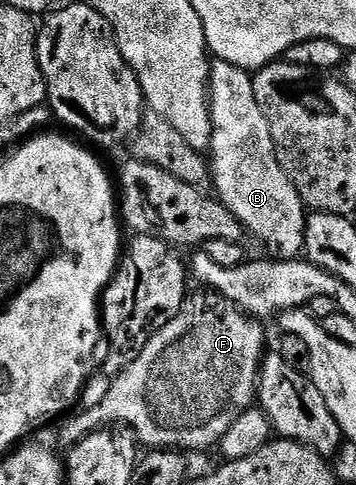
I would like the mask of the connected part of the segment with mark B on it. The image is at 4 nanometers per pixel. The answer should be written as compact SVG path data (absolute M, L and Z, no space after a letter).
M215 59L210 69L213 139L210 141L211 175L219 201L238 222L271 251L286 261L305 249L307 207L279 162L271 125L256 100L251 73Z

